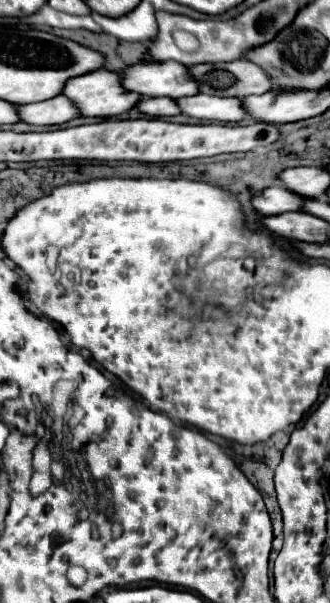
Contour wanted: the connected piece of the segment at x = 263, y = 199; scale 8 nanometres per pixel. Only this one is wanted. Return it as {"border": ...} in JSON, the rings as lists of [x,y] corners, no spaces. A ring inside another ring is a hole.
{"border":[[[277,185],[267,187],[259,195],[253,195],[253,199],[251,199],[253,209],[261,215],[279,215],[285,211],[299,211],[301,203],[303,203],[303,197],[291,193],[283,187],[277,187]],[[263,211],[269,211],[269,213],[263,213]]]}

